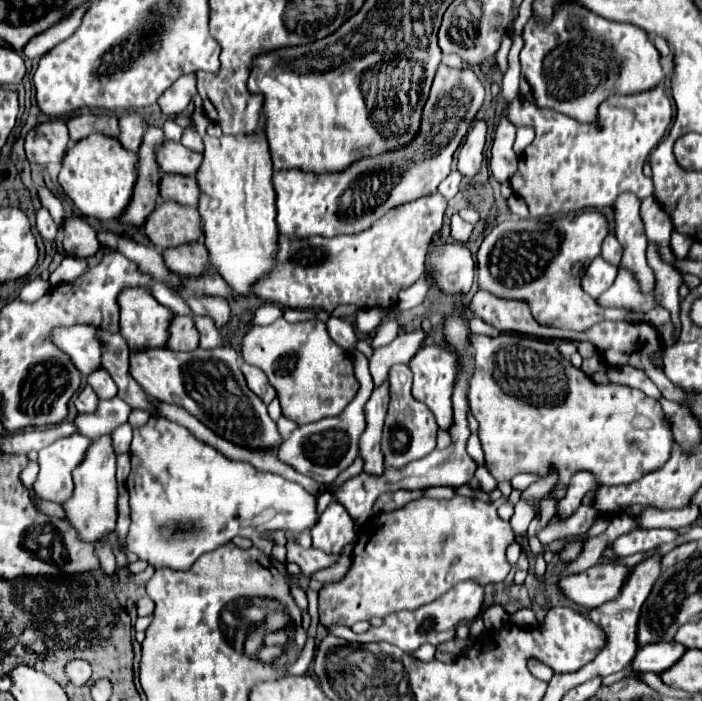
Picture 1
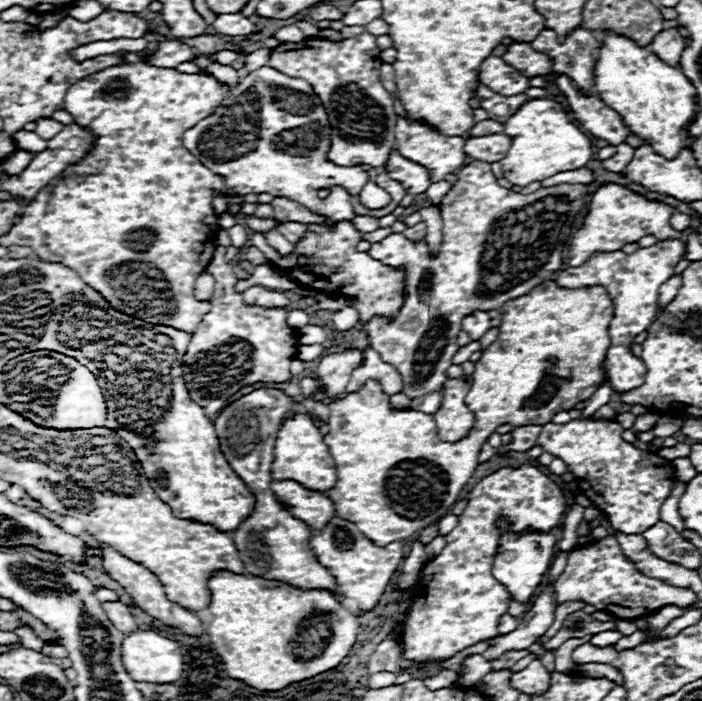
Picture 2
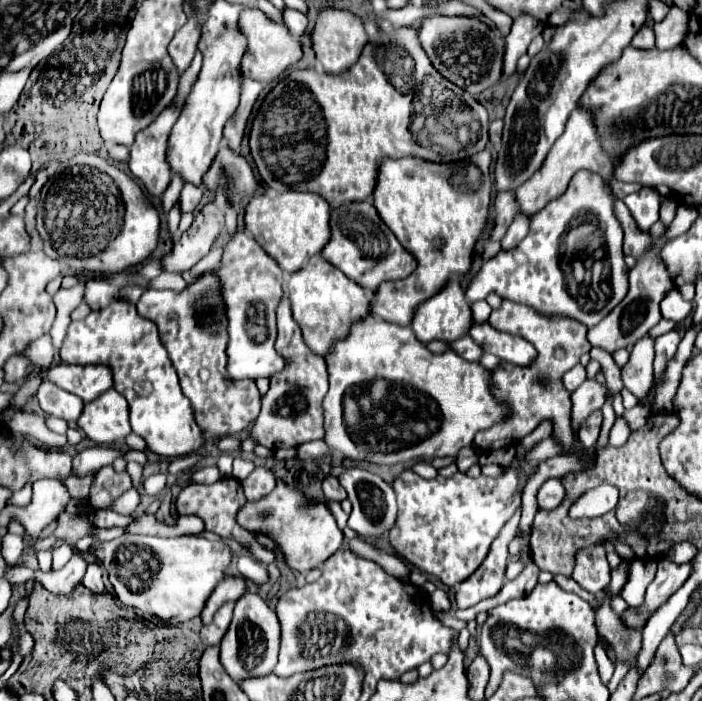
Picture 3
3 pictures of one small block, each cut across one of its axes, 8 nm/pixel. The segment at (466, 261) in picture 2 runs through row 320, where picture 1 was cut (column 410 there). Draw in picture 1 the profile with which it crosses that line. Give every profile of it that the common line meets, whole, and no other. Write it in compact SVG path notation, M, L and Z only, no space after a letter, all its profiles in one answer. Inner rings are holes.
M406 364L392 366L388 378L390 378L390 408L388 408L388 416L384 424L384 434L382 434L382 452L386 456L386 462L384 462L386 466L402 468L404 464L418 460L436 448L438 424L436 424L434 414L430 414L428 406L418 402L412 396L410 392L412 374Z

